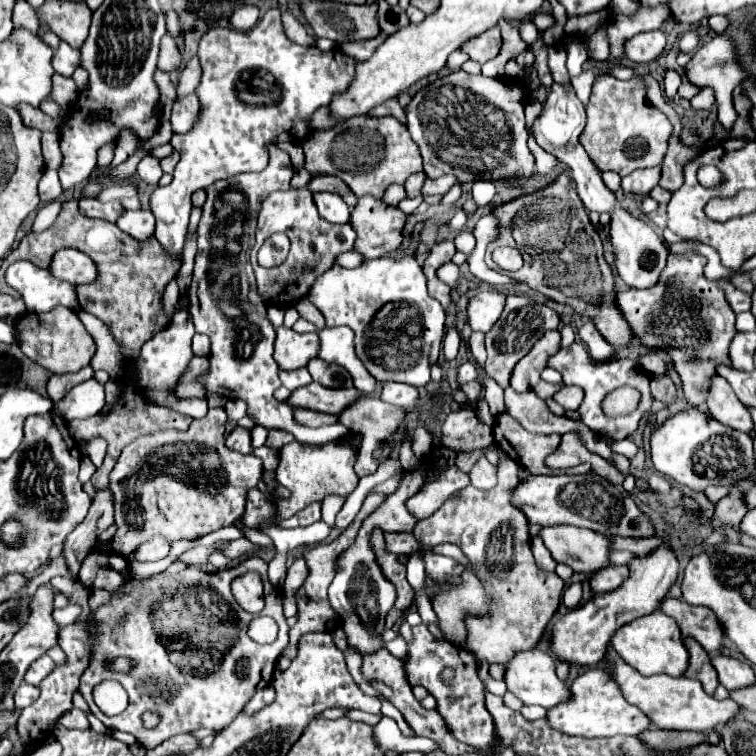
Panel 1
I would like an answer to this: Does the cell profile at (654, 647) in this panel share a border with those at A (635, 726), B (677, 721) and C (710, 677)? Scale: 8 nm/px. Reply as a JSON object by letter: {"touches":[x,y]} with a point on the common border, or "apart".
{"A":"apart","B":{"touches":[639,671]},"C":{"touches":[688,654]}}

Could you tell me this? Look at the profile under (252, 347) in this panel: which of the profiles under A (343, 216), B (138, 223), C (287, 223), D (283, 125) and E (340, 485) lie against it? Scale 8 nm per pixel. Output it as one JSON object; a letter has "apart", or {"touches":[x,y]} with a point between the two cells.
{"A":"apart","B":"apart","C":{"touches":[256,227]},"D":{"touches":[246,171]},"E":{"touches":[316,444]}}

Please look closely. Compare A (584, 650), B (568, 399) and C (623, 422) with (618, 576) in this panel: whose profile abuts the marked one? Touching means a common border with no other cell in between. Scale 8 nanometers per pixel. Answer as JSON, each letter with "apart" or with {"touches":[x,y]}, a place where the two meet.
{"A":{"touches":[619,586]},"B":"apart","C":"apart"}

